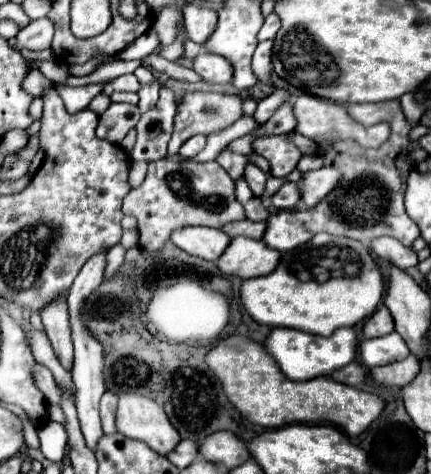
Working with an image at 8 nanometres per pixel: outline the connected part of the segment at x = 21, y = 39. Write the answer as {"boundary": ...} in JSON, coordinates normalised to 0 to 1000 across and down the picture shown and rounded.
{"boundary":[[[100,36],[86,44],[72,44],[58,61],[39,74],[39,103],[67,103],[67,108],[100,108],[118,99],[123,82],[123,49]]]}

